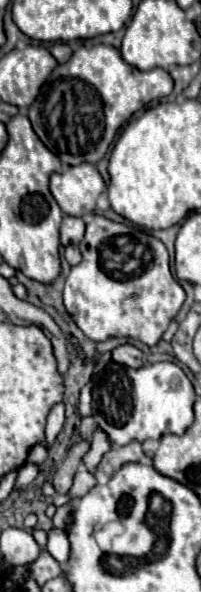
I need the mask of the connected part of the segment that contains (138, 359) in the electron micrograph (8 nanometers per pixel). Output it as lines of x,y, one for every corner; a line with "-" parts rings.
130,343
126,345
118,345
116,349
112,349
112,359
120,365
126,365
126,367
132,367
132,369
140,369
144,365
144,359
142,359
142,351

